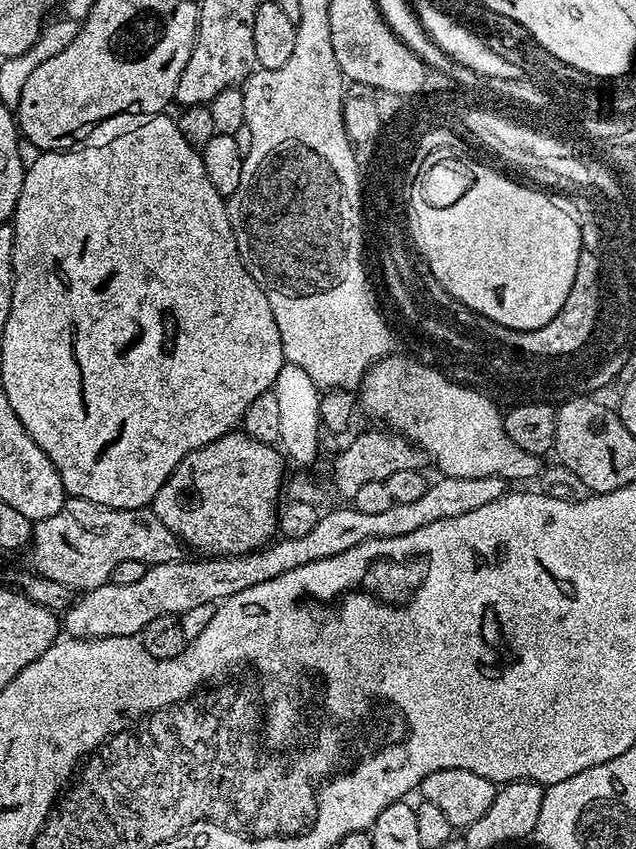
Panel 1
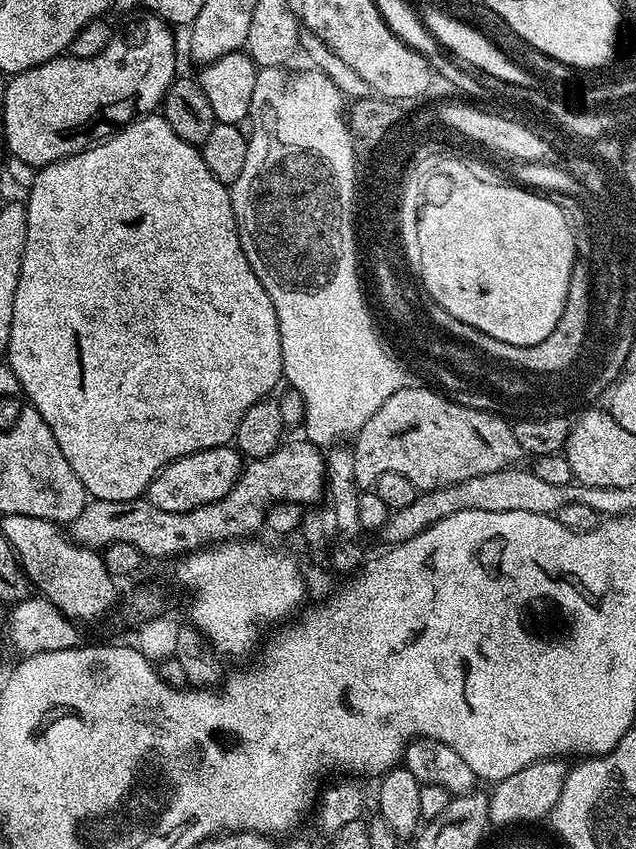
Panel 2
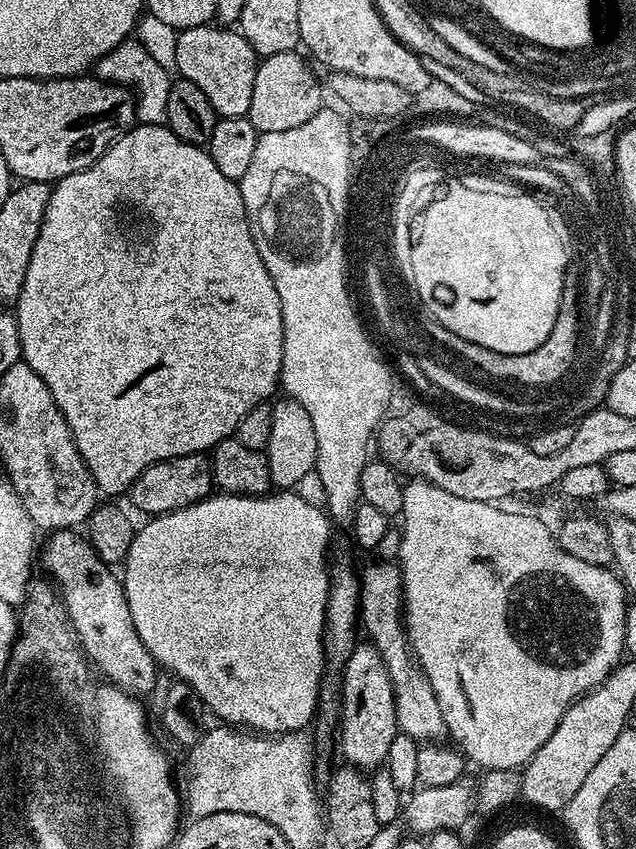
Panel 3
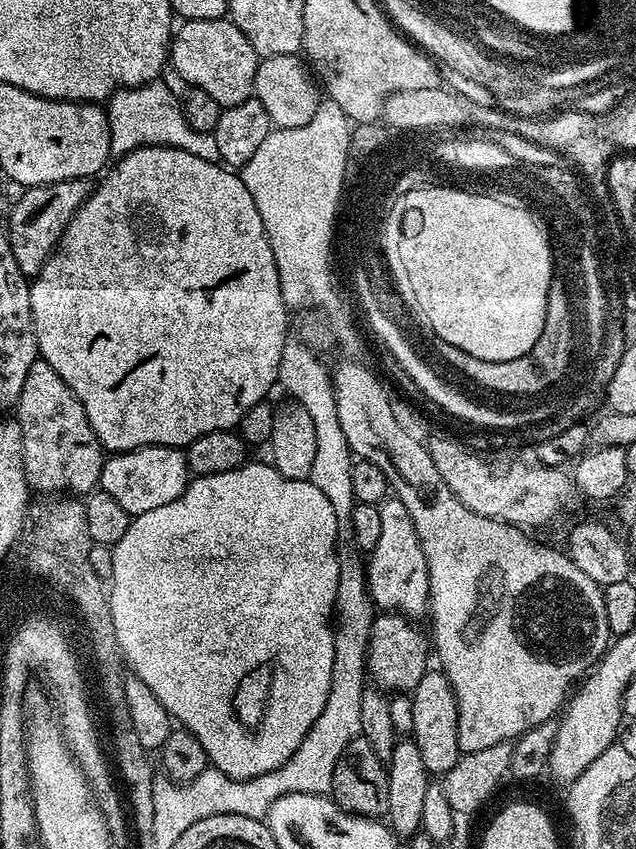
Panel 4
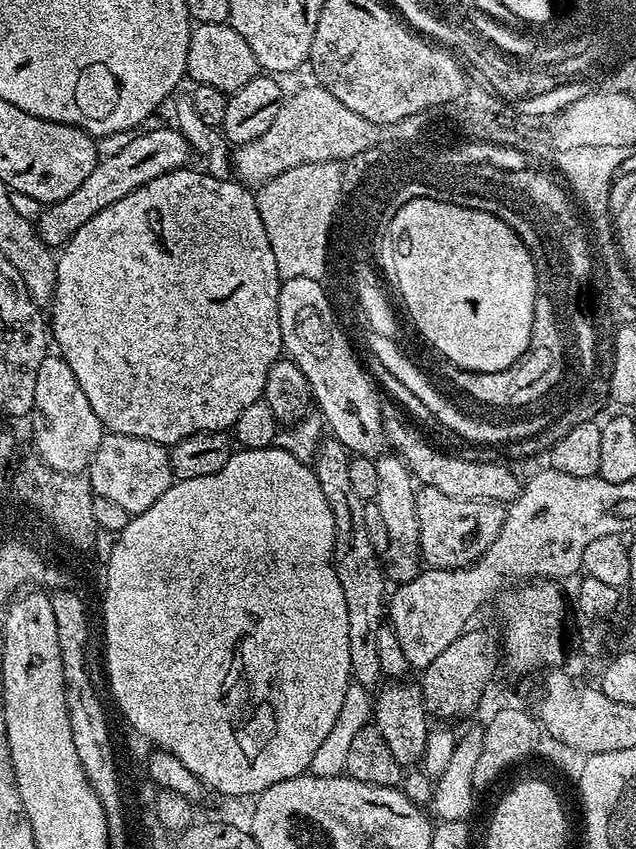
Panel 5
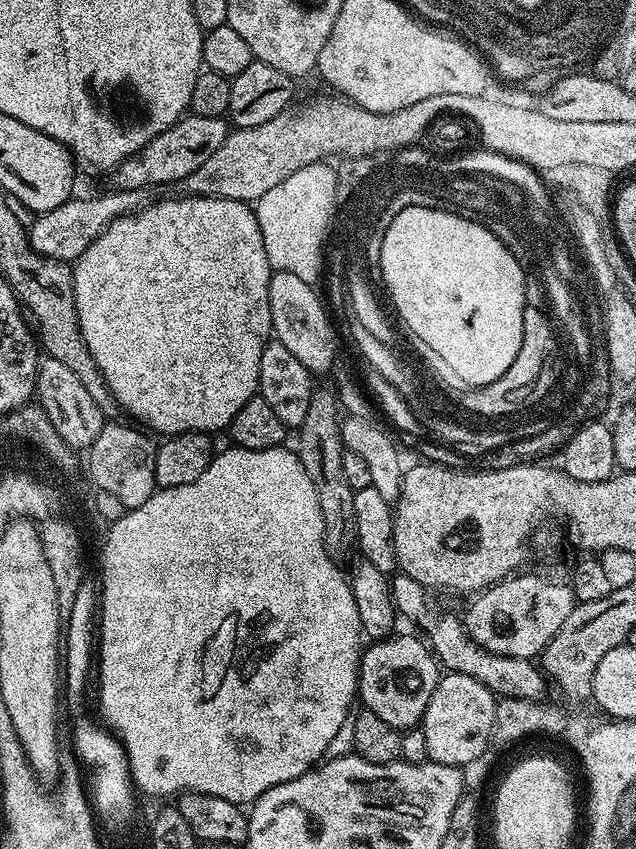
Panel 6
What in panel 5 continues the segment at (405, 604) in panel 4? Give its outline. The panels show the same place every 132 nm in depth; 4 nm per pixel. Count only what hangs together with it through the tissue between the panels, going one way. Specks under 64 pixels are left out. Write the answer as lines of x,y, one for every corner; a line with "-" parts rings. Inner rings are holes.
396,454
375,457
378,466
378,494
375,503
386,525
386,550
382,554
382,567
389,581
396,584
410,582
422,570
420,539
418,538
417,485
407,465

